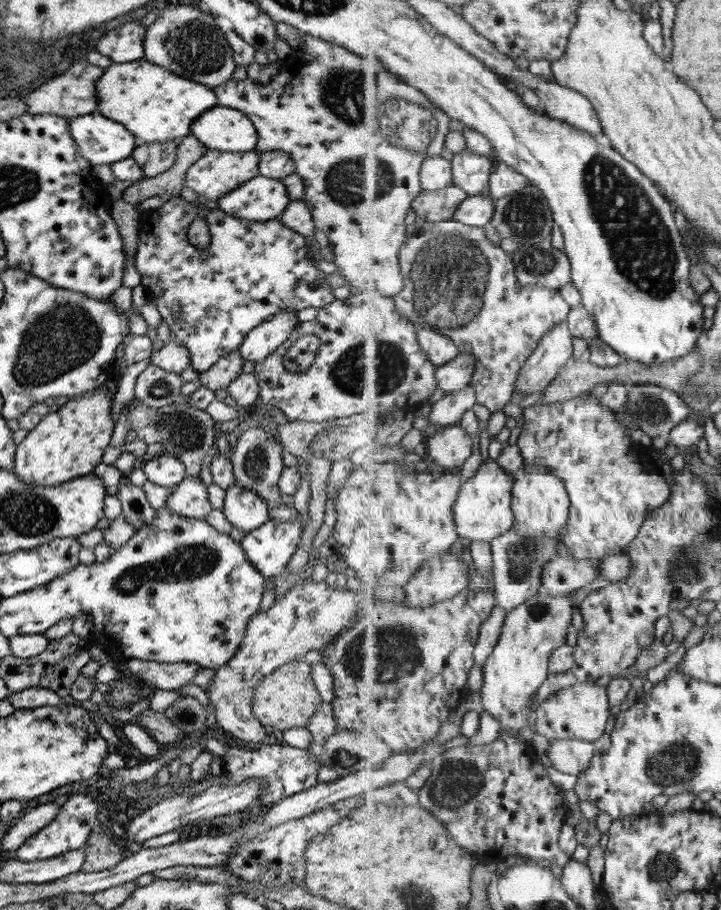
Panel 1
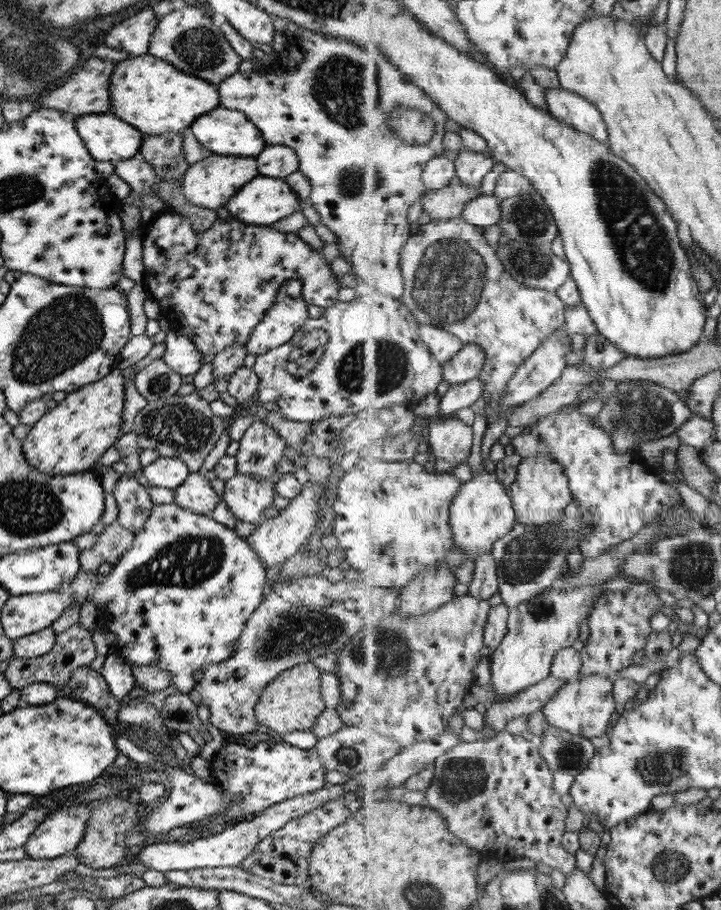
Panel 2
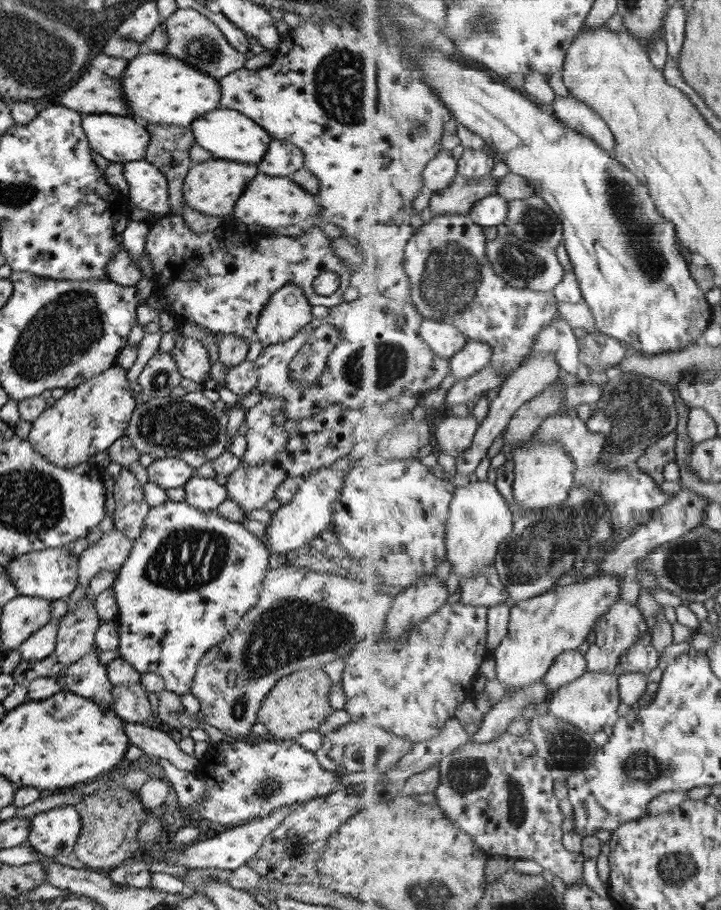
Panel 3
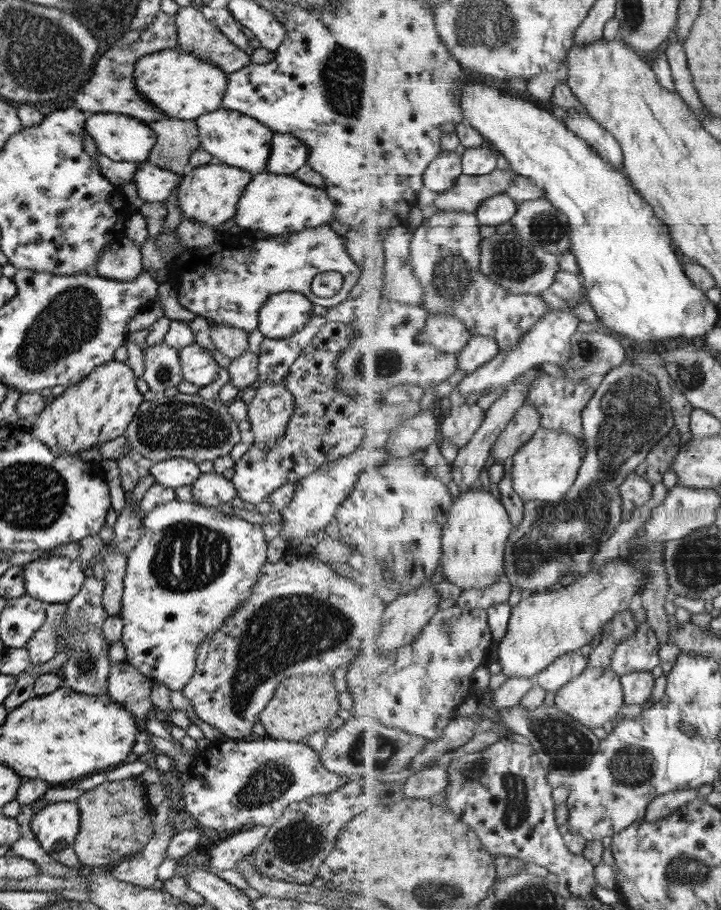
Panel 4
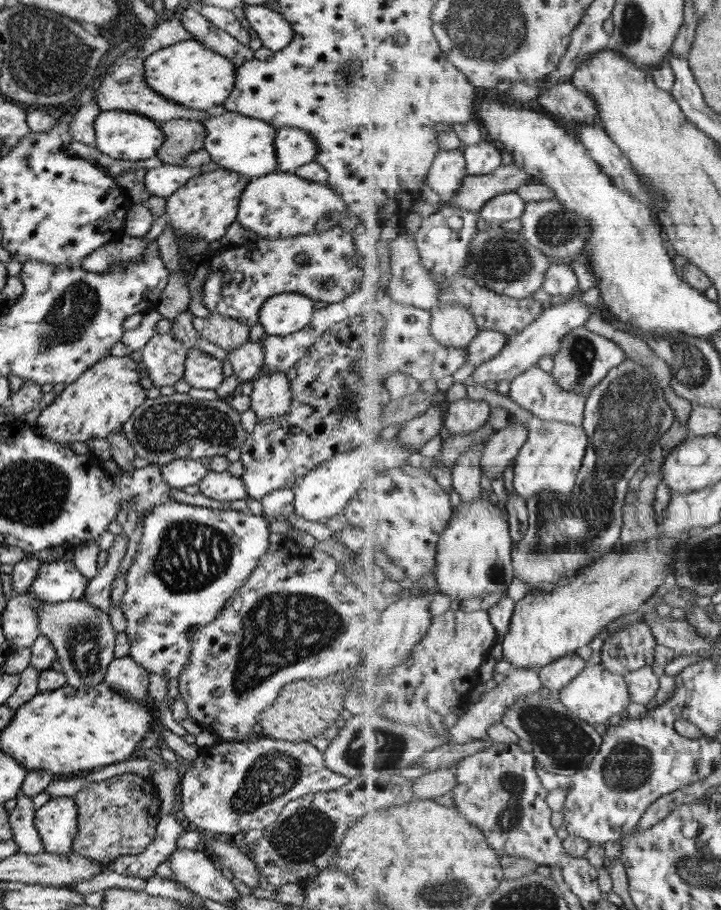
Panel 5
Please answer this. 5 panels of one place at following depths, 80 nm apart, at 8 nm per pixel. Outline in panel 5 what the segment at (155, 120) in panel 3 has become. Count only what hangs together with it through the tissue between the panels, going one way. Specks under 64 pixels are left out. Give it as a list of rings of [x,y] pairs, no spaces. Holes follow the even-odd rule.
[[[191,38],[153,51],[142,62],[142,79],[153,92],[194,110],[219,108],[232,91],[235,71],[228,58]]]

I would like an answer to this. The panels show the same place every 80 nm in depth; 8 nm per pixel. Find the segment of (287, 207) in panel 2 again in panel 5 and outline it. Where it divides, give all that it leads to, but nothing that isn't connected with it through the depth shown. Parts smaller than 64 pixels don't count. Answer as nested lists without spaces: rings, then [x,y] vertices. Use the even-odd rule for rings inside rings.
[[[276,173],[250,179],[239,197],[235,220],[258,237],[287,238],[298,234],[320,233],[347,224],[346,206],[332,188],[295,174]]]

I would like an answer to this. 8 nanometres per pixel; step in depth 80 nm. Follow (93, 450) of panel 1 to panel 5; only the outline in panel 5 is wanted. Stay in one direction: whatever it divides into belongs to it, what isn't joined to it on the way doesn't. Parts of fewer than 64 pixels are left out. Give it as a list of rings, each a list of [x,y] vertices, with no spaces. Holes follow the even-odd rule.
[[[107,356],[87,368],[81,376],[65,385],[60,394],[33,422],[39,437],[66,446],[67,443],[85,443],[105,439],[119,433],[124,422],[146,400],[146,391],[139,385],[141,379],[135,362],[126,356]]]

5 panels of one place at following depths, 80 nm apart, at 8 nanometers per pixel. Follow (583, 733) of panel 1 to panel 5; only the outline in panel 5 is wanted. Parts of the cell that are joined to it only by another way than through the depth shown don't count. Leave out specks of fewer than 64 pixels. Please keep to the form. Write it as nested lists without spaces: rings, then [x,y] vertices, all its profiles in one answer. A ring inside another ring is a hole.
[[[601,662],[585,667],[564,689],[559,691],[560,701],[573,713],[589,724],[607,725],[609,718],[622,714],[625,716],[627,706],[632,702],[628,682],[623,674],[614,673]]]

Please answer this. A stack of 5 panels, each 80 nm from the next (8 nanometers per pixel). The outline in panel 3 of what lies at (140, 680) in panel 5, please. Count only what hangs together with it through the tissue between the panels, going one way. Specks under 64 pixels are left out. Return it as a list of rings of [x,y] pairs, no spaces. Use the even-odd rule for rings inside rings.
[[[140,681],[133,684],[111,684],[110,689],[114,714],[122,722],[146,724],[147,718],[151,716],[151,706]]]

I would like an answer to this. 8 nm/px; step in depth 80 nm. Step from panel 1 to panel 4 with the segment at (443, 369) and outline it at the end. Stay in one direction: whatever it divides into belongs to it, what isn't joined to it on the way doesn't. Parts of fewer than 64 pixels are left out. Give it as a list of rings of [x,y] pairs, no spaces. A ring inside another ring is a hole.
[[[472,335],[468,345],[457,354],[459,368],[466,375],[472,374],[493,361],[500,352],[498,342],[490,336]]]

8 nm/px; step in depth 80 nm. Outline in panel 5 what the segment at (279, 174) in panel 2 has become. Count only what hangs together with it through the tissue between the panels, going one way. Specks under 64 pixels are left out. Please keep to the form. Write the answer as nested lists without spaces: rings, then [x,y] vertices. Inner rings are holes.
[[[277,128],[273,144],[279,173],[292,174],[297,167],[312,162],[316,155],[314,140],[298,128]]]

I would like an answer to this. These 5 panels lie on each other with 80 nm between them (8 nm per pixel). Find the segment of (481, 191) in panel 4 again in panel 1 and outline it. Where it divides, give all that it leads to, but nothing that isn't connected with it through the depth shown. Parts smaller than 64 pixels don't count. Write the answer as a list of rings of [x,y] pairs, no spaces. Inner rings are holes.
[[[455,184],[441,190],[423,190],[413,201],[414,212],[428,224],[448,221],[468,196],[465,189]]]

